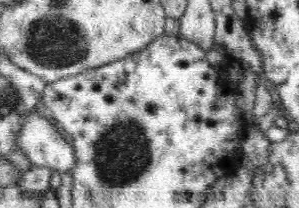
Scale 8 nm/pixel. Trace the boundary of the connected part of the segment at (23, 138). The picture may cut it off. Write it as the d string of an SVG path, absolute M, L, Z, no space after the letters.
M36 110L23 116L17 143L32 165L49 168L59 175L74 172L73 145L61 137L58 125L49 123Z

